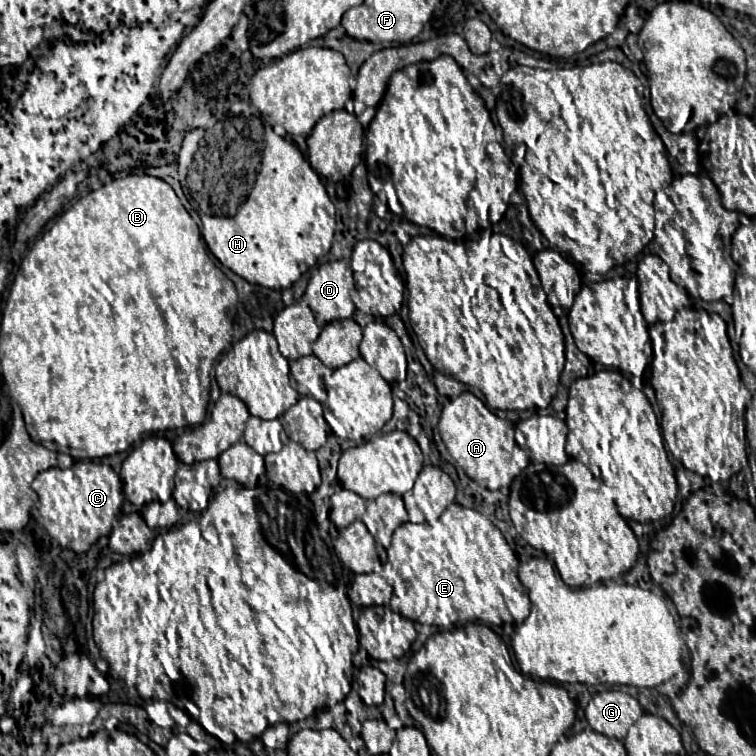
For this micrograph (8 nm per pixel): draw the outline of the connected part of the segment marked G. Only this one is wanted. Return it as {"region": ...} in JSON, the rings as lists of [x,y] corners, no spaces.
{"region":[[[619,690],[595,694],[584,709],[584,717],[595,732],[617,740],[625,740],[629,726],[637,722],[641,714],[643,708],[639,702]]]}

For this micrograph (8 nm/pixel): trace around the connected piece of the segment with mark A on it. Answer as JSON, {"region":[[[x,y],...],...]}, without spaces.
{"region":[[[463,392],[445,404],[439,420],[439,434],[453,460],[467,472],[467,476],[489,490],[509,486],[511,480],[529,464],[529,454],[515,442],[513,430],[507,428],[503,420],[471,392]]]}

